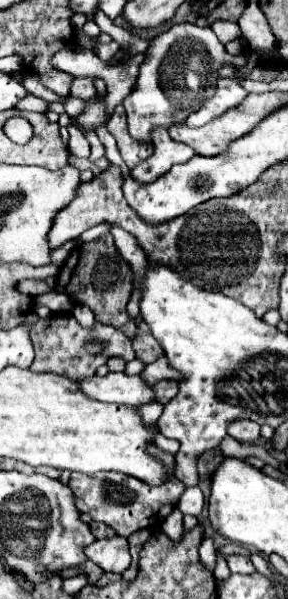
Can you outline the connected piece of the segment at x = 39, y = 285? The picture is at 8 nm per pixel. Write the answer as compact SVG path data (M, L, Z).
M21 281L21 283L17 283L17 289L21 291L21 293L27 293L27 295L41 295L41 293L47 293L47 291L51 291L49 289L49 285L45 283L45 281Z

